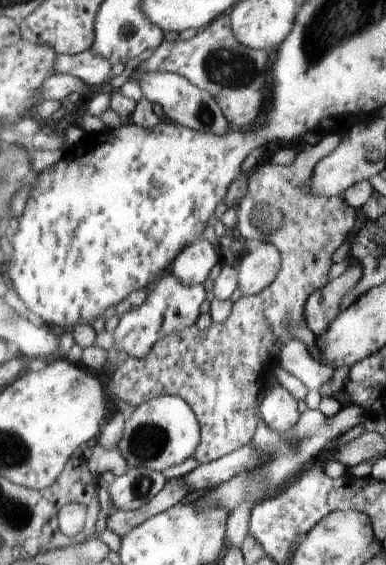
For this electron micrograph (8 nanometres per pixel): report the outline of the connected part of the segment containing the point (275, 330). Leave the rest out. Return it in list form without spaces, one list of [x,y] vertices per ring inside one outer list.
[[[327,136],[315,145],[301,145],[293,163],[288,167],[278,166],[272,162],[260,162],[250,173],[248,191],[239,202],[236,210],[237,228],[248,243],[267,242],[274,244],[282,255],[282,268],[276,280],[266,289],[254,295],[243,295],[233,303],[230,316],[223,323],[211,323],[206,329],[197,326],[167,335],[159,340],[148,356],[142,359],[123,356],[112,378],[113,397],[125,400],[131,406],[139,406],[153,397],[175,395],[184,399],[197,416],[201,427],[201,438],[194,458],[199,465],[206,465],[218,458],[225,457],[242,446],[249,445],[254,438],[255,426],[259,426],[257,406],[261,406],[261,390],[265,380],[272,376],[273,364],[279,364],[279,353],[285,342],[293,338],[292,326],[304,323],[303,309],[307,298],[315,290],[327,285],[327,274],[331,268],[331,254],[347,240],[351,234],[359,209],[353,210],[341,195],[327,198],[313,195],[308,190],[314,166],[321,158],[331,154],[341,144],[341,137]]]

